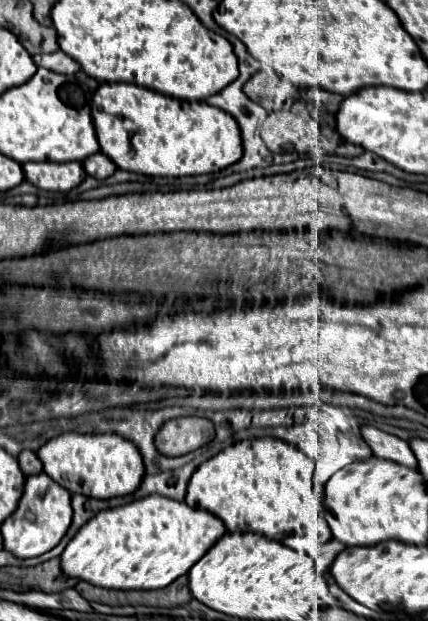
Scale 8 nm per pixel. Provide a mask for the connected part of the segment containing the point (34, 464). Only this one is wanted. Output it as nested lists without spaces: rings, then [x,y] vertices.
[[[22,451],[18,455],[18,461],[24,475],[38,475],[42,471],[42,463],[34,451]]]

